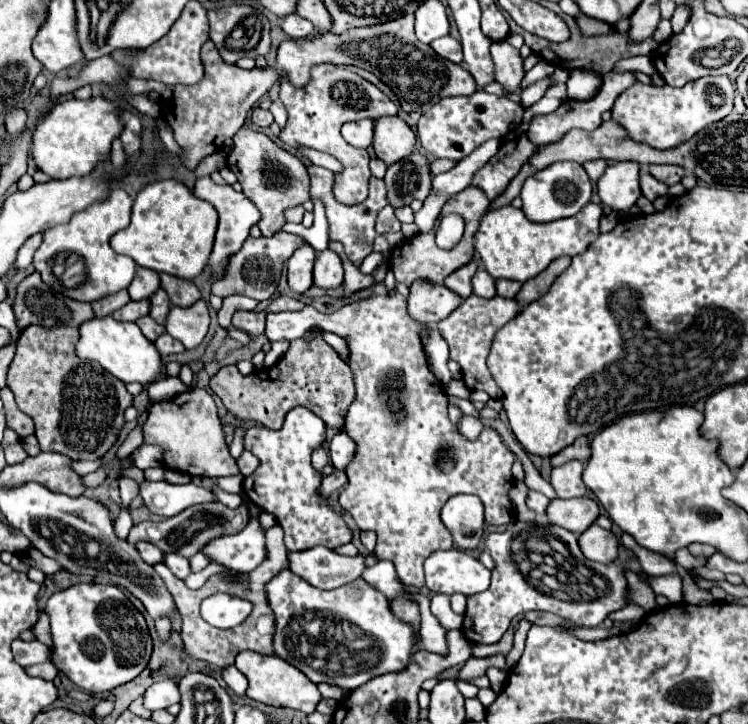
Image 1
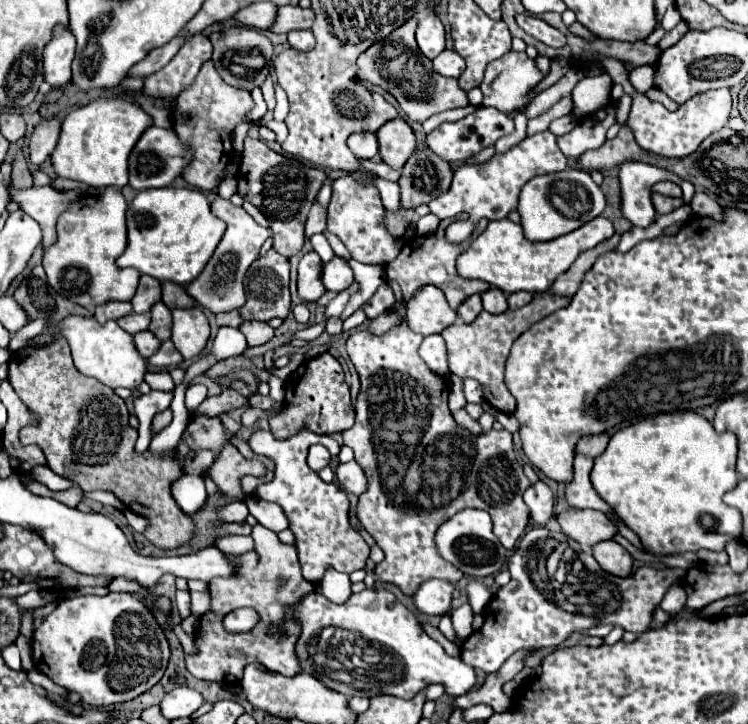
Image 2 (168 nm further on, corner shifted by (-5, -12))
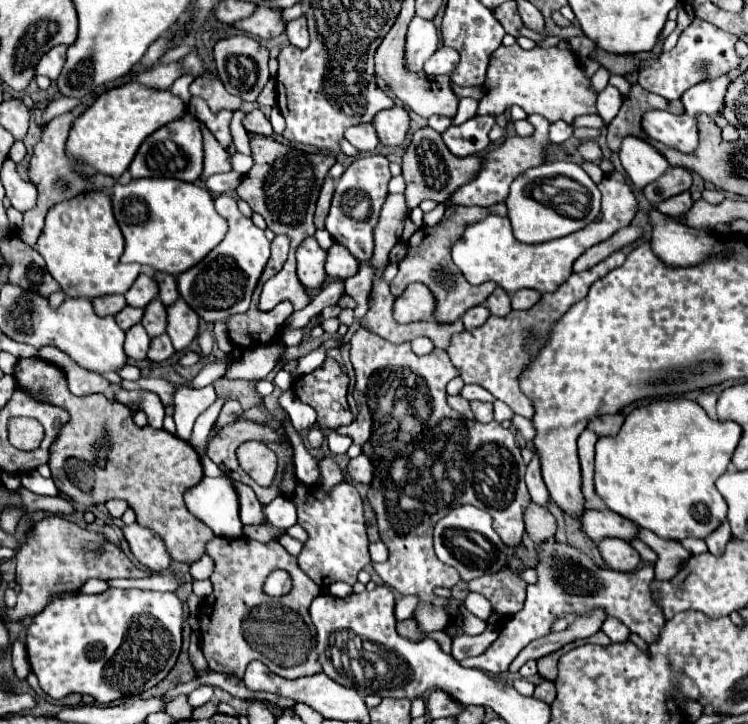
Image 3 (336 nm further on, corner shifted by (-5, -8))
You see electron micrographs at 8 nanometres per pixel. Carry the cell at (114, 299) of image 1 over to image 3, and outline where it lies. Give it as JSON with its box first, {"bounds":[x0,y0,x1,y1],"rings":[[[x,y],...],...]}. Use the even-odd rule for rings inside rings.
{"bounds":[92,294,126,316],"rings":[[[120,294],[100,296],[100,298],[94,298],[92,304],[94,304],[94,310],[98,316],[114,316],[126,306],[126,298]]]}

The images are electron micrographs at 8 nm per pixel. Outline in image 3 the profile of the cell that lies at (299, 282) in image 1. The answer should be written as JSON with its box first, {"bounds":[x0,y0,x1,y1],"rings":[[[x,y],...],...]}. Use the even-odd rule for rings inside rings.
{"bounds":[296,236,326,290],"rings":[[[312,236],[306,238],[300,244],[300,248],[296,252],[296,260],[298,260],[298,278],[300,278],[300,282],[308,290],[322,288],[322,284],[326,280],[326,272],[324,272],[326,252],[318,246],[318,242]]]}

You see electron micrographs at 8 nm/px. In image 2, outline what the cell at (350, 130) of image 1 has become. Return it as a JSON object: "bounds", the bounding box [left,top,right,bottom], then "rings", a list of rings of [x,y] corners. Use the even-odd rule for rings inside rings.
{"bounds":[348,134,378,158],"rings":[[[352,134],[348,138],[348,148],[358,156],[358,158],[374,158],[378,154],[378,140],[376,134]]]}

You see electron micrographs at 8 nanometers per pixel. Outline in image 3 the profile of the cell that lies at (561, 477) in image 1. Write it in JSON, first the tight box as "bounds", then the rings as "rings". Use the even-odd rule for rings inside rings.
{"bounds":[578,430,598,502],"rings":[[[584,430],[578,438],[578,458],[580,458],[580,468],[582,468],[582,494],[586,502],[596,500],[598,494],[594,490],[594,446],[596,446],[598,436],[594,432]]]}

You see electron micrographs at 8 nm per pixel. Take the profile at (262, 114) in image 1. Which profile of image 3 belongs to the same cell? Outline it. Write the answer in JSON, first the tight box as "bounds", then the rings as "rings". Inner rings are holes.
{"bounds":[244,110,274,136],"rings":[[[252,110],[252,112],[244,118],[244,128],[246,128],[250,134],[258,134],[258,136],[272,136],[272,134],[274,134],[268,118],[266,118],[260,110]]]}

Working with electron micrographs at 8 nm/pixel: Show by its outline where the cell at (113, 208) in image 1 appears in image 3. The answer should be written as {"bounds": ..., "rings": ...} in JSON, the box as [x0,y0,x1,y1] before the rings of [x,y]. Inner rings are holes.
{"bounds":[36,192,140,300],"rings":[[[86,192],[54,204],[46,214],[46,224],[36,242],[36,250],[46,260],[52,278],[60,284],[64,294],[70,298],[84,296],[92,300],[106,294],[126,294],[140,274],[138,264],[120,264],[120,256],[124,252],[124,236],[112,212],[112,198],[106,192]]]}

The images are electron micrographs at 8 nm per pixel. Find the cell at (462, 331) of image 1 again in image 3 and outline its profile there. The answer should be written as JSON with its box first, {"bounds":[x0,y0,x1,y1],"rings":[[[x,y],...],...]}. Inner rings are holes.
{"bounds":[446,250,624,418],"rings":[[[616,250],[614,254],[610,254],[606,260],[602,260],[594,268],[580,272],[580,274],[572,274],[556,292],[542,294],[538,304],[534,304],[532,308],[512,310],[508,316],[490,316],[482,326],[454,334],[450,338],[450,346],[446,352],[452,360],[452,364],[458,368],[462,380],[466,384],[480,384],[494,398],[508,404],[514,414],[530,418],[534,414],[534,408],[532,408],[530,400],[518,388],[518,376],[520,376],[522,368],[530,362],[530,358],[538,352],[538,348],[542,348],[546,344],[546,338],[550,334],[554,320],[560,320],[562,314],[572,304],[582,300],[594,280],[602,278],[606,272],[610,272],[612,268],[618,268],[622,264],[624,264],[624,252]]]}

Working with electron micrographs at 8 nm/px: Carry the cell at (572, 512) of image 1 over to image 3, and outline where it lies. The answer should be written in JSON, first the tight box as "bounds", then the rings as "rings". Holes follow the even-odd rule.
{"bounds":[580,510,638,542],"rings":[[[586,510],[580,516],[580,528],[594,542],[602,538],[622,538],[628,542],[636,536],[638,530],[634,522],[614,514],[612,510]]]}

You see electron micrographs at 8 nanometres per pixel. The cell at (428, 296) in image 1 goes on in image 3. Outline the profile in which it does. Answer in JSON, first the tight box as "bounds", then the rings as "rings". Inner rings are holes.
{"bounds":[394,282,436,324],"rings":[[[414,282],[406,288],[402,296],[396,298],[394,304],[394,318],[400,324],[420,322],[420,320],[434,320],[436,298],[434,294],[420,282]]]}

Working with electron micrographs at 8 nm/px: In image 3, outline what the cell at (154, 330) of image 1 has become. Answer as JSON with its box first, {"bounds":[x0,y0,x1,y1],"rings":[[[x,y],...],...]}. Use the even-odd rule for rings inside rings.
{"bounds":[124,324,150,360],"rings":[[[136,324],[134,328],[130,328],[126,332],[126,342],[124,342],[124,350],[130,358],[134,360],[144,360],[150,348],[150,336],[144,332],[142,324]]]}

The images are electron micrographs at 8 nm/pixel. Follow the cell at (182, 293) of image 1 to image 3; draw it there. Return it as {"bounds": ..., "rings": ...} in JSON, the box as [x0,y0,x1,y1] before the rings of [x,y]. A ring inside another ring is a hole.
{"bounds":[154,272,180,306],"rings":[[[156,272],[154,274],[154,280],[158,282],[158,288],[160,288],[160,300],[162,304],[170,306],[174,304],[178,298],[180,298],[180,292],[178,292],[178,284],[176,284],[176,278],[170,276],[170,274],[164,274],[164,272]]]}

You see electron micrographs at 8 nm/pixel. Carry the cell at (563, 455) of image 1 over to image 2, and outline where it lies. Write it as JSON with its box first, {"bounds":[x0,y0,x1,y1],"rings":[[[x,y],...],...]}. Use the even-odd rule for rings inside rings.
{"bounds":[576,432,610,458],"rings":[[[606,432],[598,434],[598,436],[582,436],[576,444],[576,452],[582,452],[590,458],[596,458],[600,456],[604,450],[606,450],[606,444],[608,444],[610,436]]]}

